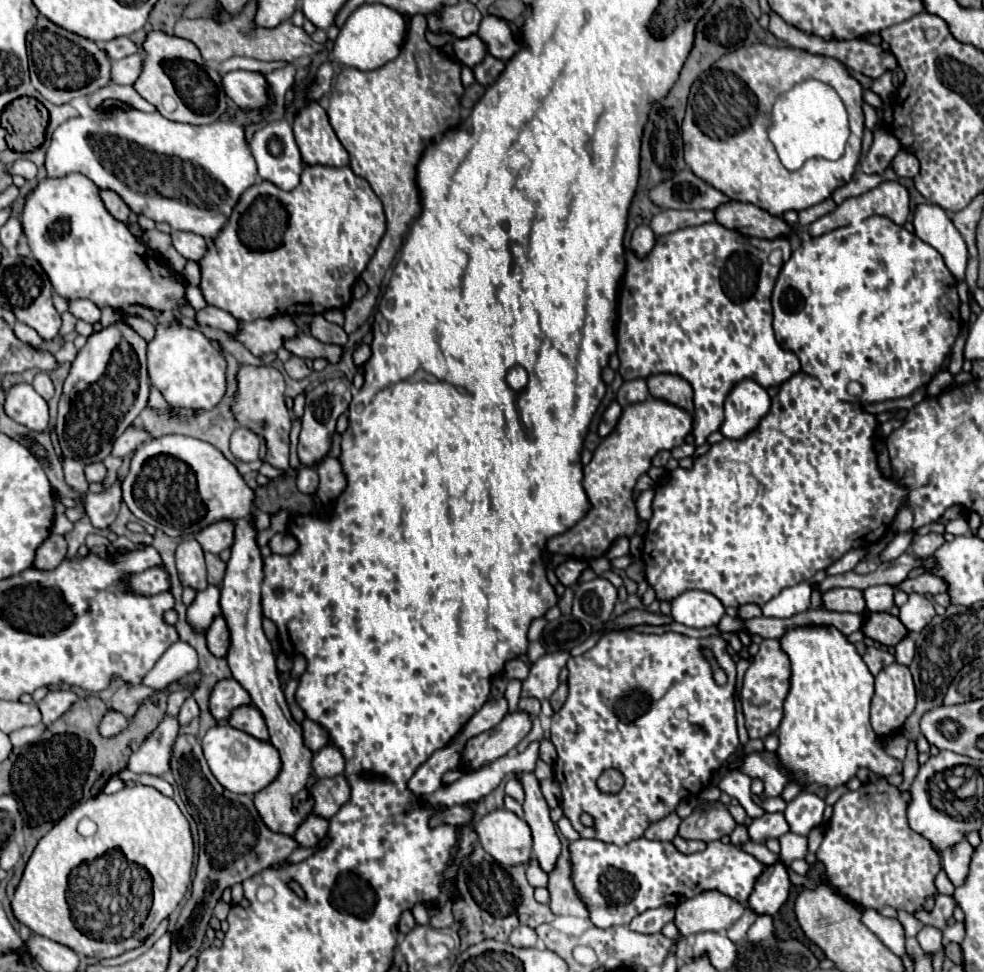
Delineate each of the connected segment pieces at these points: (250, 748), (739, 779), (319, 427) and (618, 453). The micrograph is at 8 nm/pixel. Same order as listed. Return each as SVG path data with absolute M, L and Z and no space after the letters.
M216 724L210 728L202 738L202 750L216 780L234 794L256 794L280 772L280 754L270 742L258 740L230 724Z
M736 770L736 772L728 772L728 774L720 780L718 788L720 788L722 792L726 792L730 798L736 798L736 800L744 806L744 810L746 810L746 814L748 814L750 818L760 818L760 816L764 816L766 812L764 812L764 808L760 808L760 806L756 806L756 804L752 802L750 782L752 782L750 776L746 776L744 772Z
M336 378L336 380L326 380L320 386L316 386L314 390L310 390L306 394L306 408L304 408L304 416L302 416L302 432L300 432L300 442L298 442L298 458L304 466L312 466L316 462L320 462L332 444L332 436L336 430L336 420L342 412L348 410L348 404L352 400L352 384L344 378Z
M650 396L642 404L632 404L630 408L624 408L614 432L598 444L590 464L584 466L582 486L592 508L574 528L550 538L546 542L546 550L586 562L604 556L614 540L618 540L620 536L630 538L638 528L638 514L632 500L636 480L644 472L648 472L656 452L672 450L684 444L684 438L690 432L692 416L686 410L664 400L656 400Z

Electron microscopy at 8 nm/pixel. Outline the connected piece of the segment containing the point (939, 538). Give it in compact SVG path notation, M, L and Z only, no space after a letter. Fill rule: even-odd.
M930 532L926 536L914 536L910 548L916 556L932 556L942 544L944 544L944 536Z

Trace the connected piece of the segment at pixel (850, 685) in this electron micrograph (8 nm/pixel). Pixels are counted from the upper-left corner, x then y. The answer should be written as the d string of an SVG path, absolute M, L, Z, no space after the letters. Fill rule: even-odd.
M794 628L794 632L786 632L780 644L792 662L792 678L790 692L784 702L782 740L776 756L782 768L786 768L790 780L802 784L804 792L814 792L820 798L826 798L832 788L854 778L860 766L872 766L872 772L880 776L900 774L902 762L884 752L884 748L880 746L880 738L870 726L874 676L870 674L866 664L862 664L862 658L856 652L854 644L850 644L846 636L842 636L842 632L838 632L836 628Z

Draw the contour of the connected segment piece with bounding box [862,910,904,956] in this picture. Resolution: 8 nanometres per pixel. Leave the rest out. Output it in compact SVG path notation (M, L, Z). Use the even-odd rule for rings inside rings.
M862 910L862 922L870 928L896 956L904 952L904 930L898 920L884 918L876 910Z

